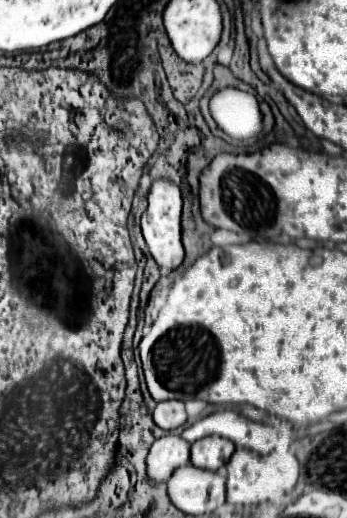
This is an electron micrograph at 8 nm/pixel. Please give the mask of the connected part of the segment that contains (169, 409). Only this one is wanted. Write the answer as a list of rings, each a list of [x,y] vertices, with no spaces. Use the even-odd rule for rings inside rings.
[[[160,401],[154,407],[154,423],[160,429],[176,429],[186,423],[186,409],[182,401]]]

